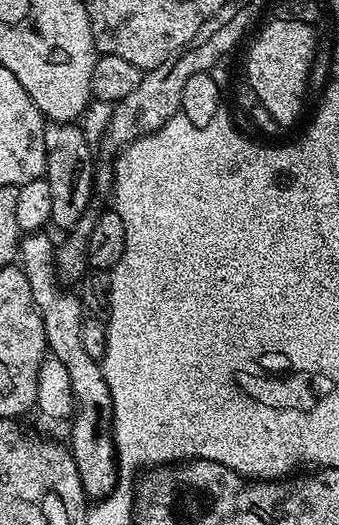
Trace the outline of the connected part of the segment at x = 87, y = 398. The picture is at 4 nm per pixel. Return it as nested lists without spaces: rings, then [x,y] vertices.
[[[44,231],[23,234],[18,265],[26,275],[26,283],[30,283],[30,295],[40,312],[47,352],[56,357],[58,363],[62,363],[62,367],[66,367],[66,372],[70,374],[76,412],[70,418],[71,433],[67,435],[66,441],[78,467],[85,497],[99,499],[108,496],[115,489],[118,480],[118,458],[112,434],[114,403],[110,399],[110,387],[106,387],[103,364],[90,359],[82,347],[82,323],[86,316],[86,306],[73,290],[71,293],[70,290],[63,289],[68,287],[62,284],[62,278],[56,271],[56,250],[54,241],[52,245]]]

